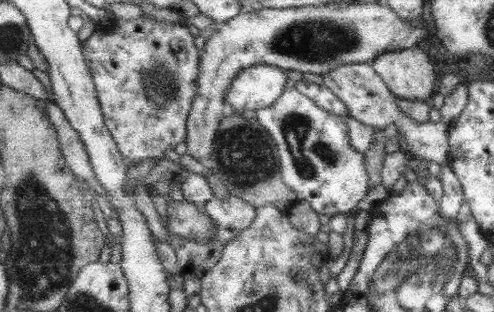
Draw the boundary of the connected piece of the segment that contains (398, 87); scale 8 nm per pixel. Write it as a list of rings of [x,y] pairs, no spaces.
[[[417,45],[375,56],[370,65],[398,98],[429,102],[438,81],[431,59]]]

